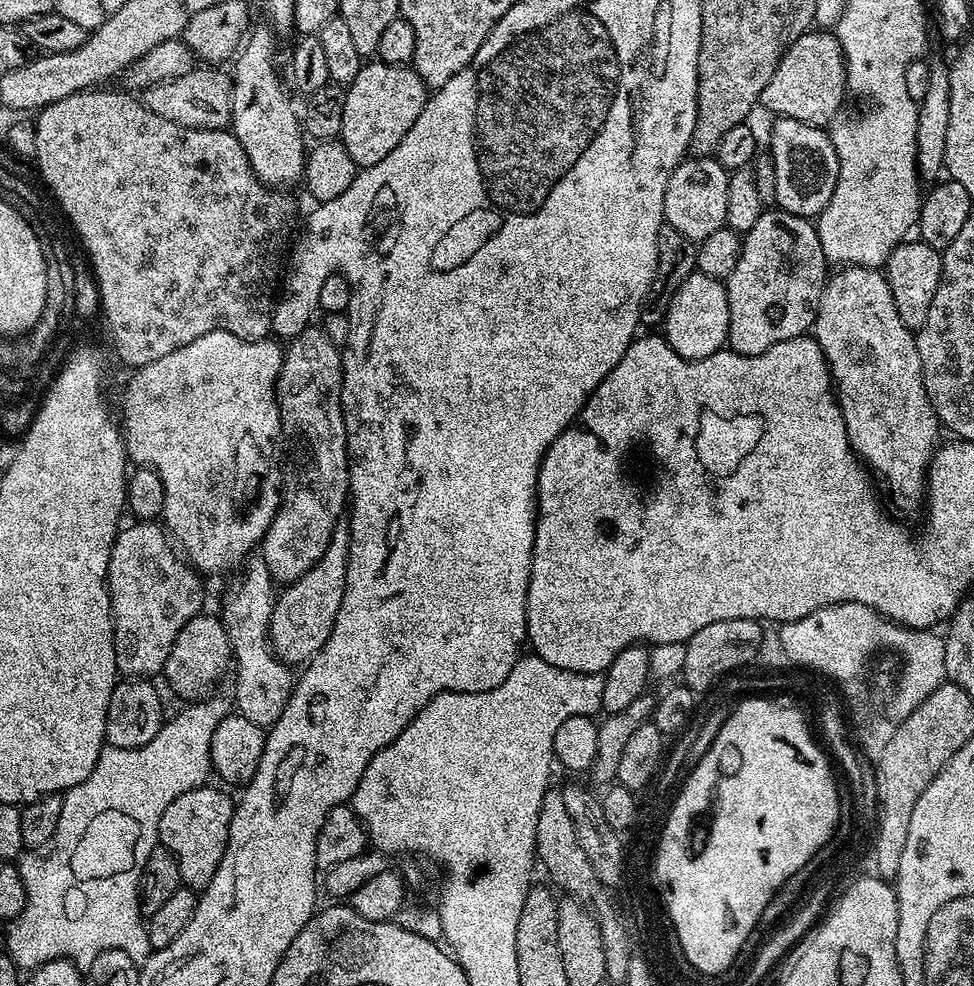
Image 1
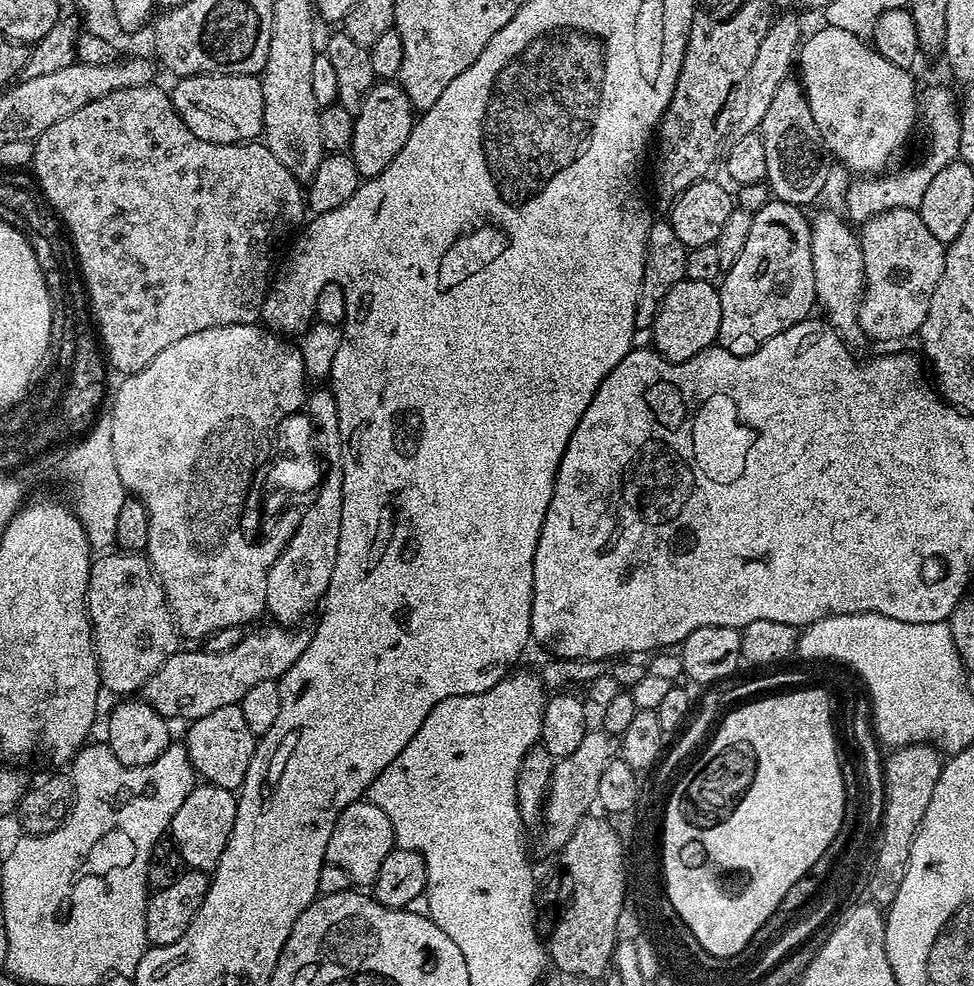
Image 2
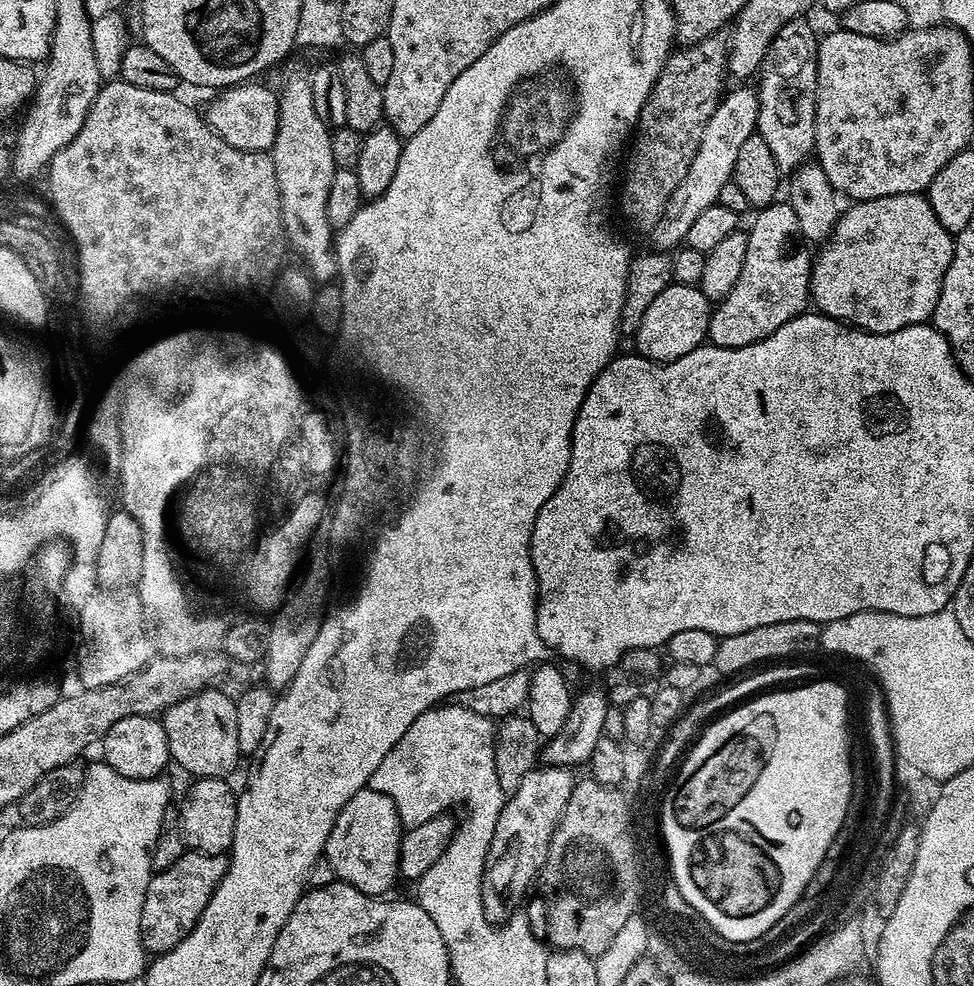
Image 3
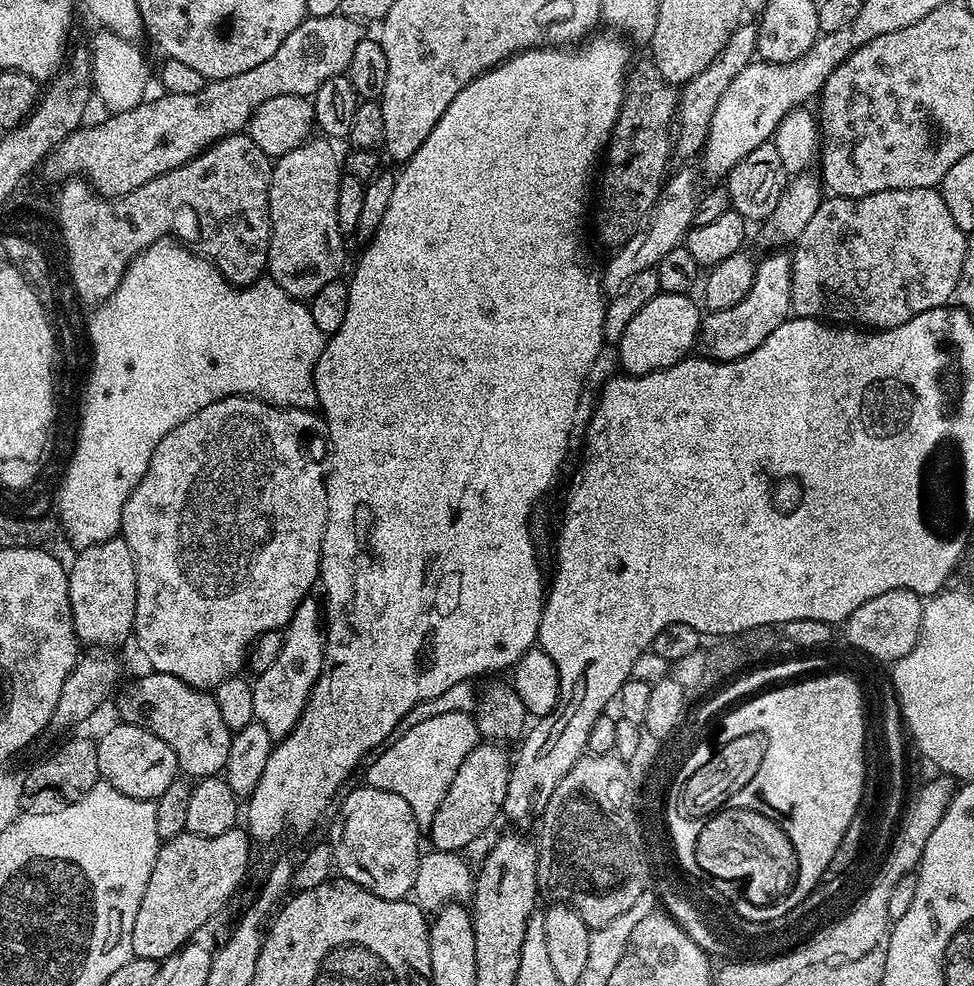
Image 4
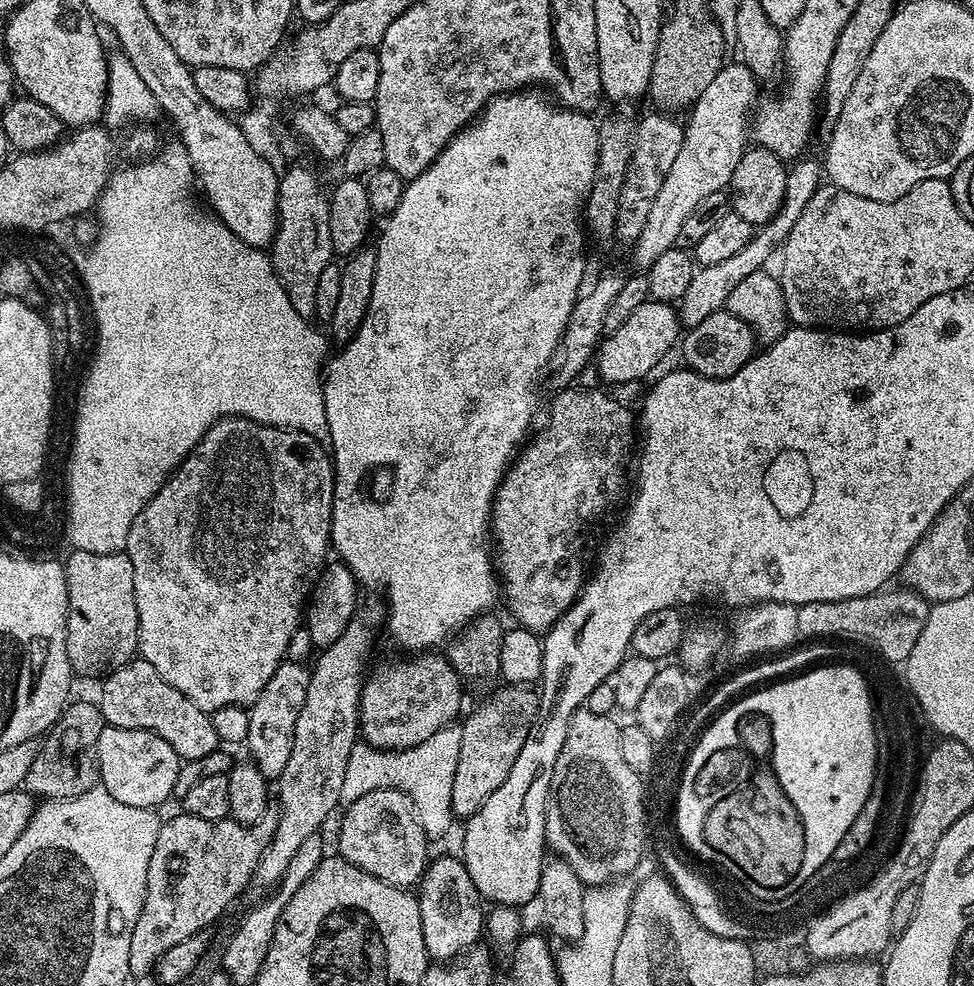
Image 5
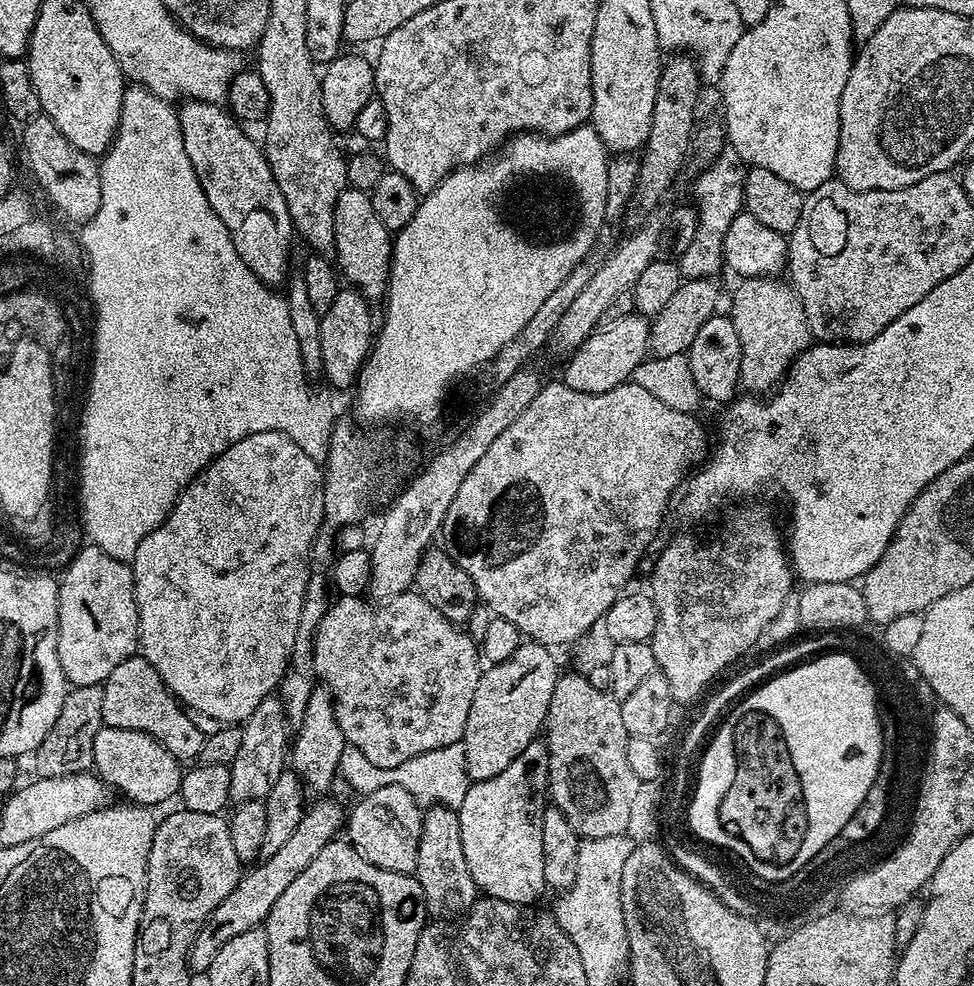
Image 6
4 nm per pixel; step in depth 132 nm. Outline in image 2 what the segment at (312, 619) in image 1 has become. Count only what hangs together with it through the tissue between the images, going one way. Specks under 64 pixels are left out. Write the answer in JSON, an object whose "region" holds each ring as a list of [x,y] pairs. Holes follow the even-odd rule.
{"region":[[[275,622],[269,625],[269,628],[260,628],[249,636],[248,633],[241,635],[238,646],[230,650],[173,651],[144,684],[142,699],[158,710],[160,716],[181,716],[184,722],[191,722],[214,710],[222,710],[222,706],[239,704],[252,687],[258,686],[258,682],[279,681],[286,670],[302,658],[310,632],[304,626],[281,626]]]}

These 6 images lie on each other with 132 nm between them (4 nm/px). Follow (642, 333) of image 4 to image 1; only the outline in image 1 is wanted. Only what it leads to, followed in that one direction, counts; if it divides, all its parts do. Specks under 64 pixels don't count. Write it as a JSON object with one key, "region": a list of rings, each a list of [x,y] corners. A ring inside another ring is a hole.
{"region":[[[695,271],[678,286],[664,315],[662,335],[683,360],[701,360],[721,351],[728,342],[730,306],[728,290],[721,281]]]}

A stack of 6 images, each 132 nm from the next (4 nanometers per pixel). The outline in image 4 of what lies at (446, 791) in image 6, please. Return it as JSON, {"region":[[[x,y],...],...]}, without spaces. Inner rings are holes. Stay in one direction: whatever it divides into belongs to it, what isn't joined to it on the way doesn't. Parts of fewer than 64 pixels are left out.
{"region":[[[467,712],[440,714],[427,719],[407,730],[398,742],[388,744],[371,757],[367,787],[390,790],[390,794],[406,798],[410,810],[414,810],[414,818],[422,826],[427,826],[432,823],[434,810],[442,806],[442,798],[446,798],[446,790],[450,790],[450,782],[454,782],[458,766],[462,766],[466,754],[470,754],[477,743],[476,722]]]}

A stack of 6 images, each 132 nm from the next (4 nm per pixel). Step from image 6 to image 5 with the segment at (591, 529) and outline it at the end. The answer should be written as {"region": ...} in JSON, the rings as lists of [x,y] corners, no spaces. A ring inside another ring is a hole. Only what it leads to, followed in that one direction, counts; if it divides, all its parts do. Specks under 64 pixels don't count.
{"region":[[[560,390],[555,393],[556,401],[552,404],[552,413],[548,416],[548,425],[545,426],[544,429],[541,430],[540,433],[537,431],[535,433],[534,439],[527,445],[526,451],[515,461],[514,467],[509,471],[501,489],[496,494],[495,501],[492,506],[492,523],[490,525],[490,540],[491,543],[494,545],[494,564],[495,567],[498,569],[498,576],[499,579],[502,581],[502,588],[508,591],[508,608],[510,611],[516,615],[515,623],[522,628],[528,628],[530,631],[537,633],[537,634],[544,634],[547,633],[549,628],[553,628],[554,625],[558,622],[558,618],[562,618],[562,614],[571,606],[574,601],[580,596],[580,590],[584,587],[586,583],[586,571],[584,572],[584,531],[588,528],[588,523],[591,520],[596,520],[599,518],[600,515],[603,514],[604,511],[607,510],[608,507],[611,506],[612,503],[615,502],[616,499],[619,498],[620,495],[624,492],[624,459],[627,458],[628,455],[631,457],[634,452],[634,444],[632,448],[632,424],[634,428],[634,412],[632,416],[631,407],[628,404],[619,404],[615,398],[607,391],[605,392],[572,392],[573,390]]]}

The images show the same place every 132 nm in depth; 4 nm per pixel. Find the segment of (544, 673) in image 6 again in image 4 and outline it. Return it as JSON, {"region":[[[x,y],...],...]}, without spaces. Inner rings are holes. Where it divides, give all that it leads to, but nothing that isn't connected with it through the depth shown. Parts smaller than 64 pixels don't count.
{"region":[[[480,742],[466,754],[462,766],[458,766],[458,774],[454,774],[454,782],[450,782],[450,790],[446,790],[446,798],[442,798],[442,806],[434,810],[432,823],[427,825],[426,836],[432,839],[437,853],[460,854],[468,848],[492,823],[496,815],[501,815],[508,779],[512,773],[512,760],[507,747],[496,742]]]}

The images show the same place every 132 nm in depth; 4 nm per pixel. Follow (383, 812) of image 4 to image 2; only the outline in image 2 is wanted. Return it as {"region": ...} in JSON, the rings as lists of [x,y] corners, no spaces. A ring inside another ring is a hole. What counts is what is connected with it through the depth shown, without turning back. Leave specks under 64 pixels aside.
{"region":[[[361,798],[354,801],[334,822],[334,834],[330,834],[330,842],[326,846],[324,855],[327,863],[346,870],[349,881],[356,886],[371,886],[378,878],[378,870],[390,854],[396,843],[394,826],[390,826],[390,818],[378,806],[374,806],[371,800]],[[364,884],[364,885],[360,885]]]}

